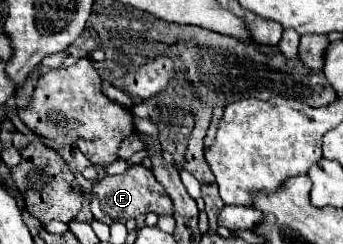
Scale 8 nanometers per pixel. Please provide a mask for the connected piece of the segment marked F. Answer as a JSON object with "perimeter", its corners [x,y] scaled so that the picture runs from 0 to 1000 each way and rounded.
{"perimeter":[[[385,676],[356,717],[309,717],[297,742],[280,742],[268,758],[262,799],[268,799],[262,865],[268,865],[274,898],[315,914],[315,922],[327,922],[338,906],[367,914],[373,898],[397,898],[402,881],[426,881],[426,873],[455,873],[455,881],[507,873],[501,816],[484,799],[478,766],[455,742],[443,701],[426,693],[420,676]]]}

